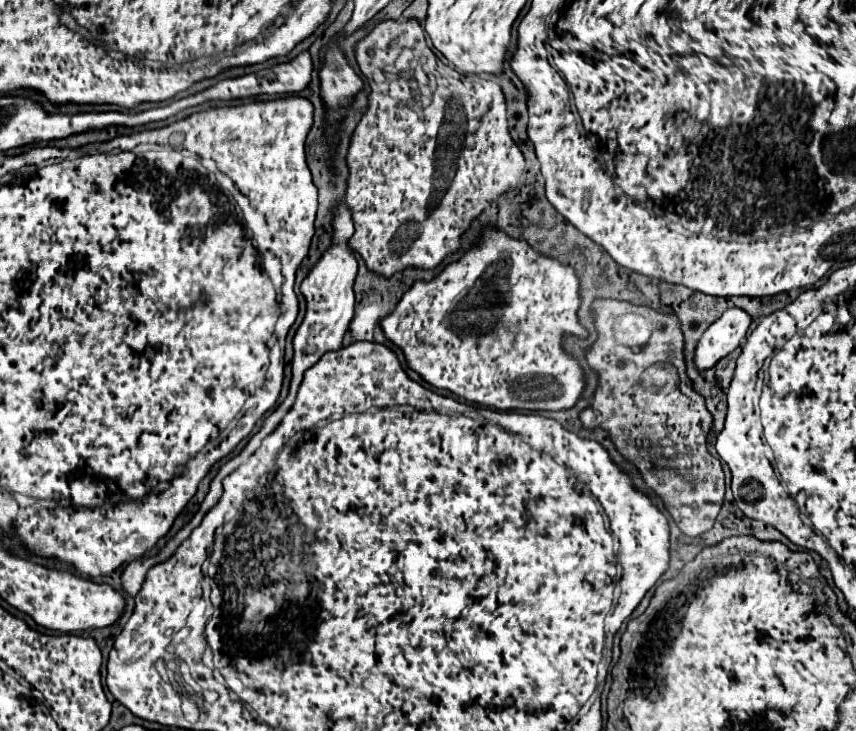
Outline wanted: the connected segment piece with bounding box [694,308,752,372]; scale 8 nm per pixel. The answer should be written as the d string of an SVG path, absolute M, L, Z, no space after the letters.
M740 308L726 310L698 340L694 350L696 370L704 372L708 368L714 368L720 358L736 350L744 340L750 322L752 318L744 310Z

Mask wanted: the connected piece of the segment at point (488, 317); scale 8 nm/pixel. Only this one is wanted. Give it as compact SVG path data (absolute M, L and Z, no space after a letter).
M484 226L482 232L480 232L480 238L476 242L472 242L472 248L466 250L460 260L448 264L430 282L424 282L424 280L414 282L412 288L400 298L400 302L396 304L392 314L388 314L380 320L380 328L382 328L384 336L404 352L408 366L414 372L418 372L422 376L422 380L428 382L434 388L446 388L446 390L454 392L456 396L460 396L468 402L486 404L486 406L496 408L496 410L532 410L532 412L538 412L538 410L570 410L570 408L576 406L576 402L580 400L580 396L586 388L586 372L582 370L582 366L578 366L578 360L562 348L562 338L564 336L576 336L580 340L588 338L588 330L578 322L580 304L582 304L580 278L576 276L576 270L572 266L562 264L562 262L558 262L550 256L544 256L544 254L536 252L530 244L526 244L526 240L516 240L516 238L508 236L504 230L498 230L494 226Z

